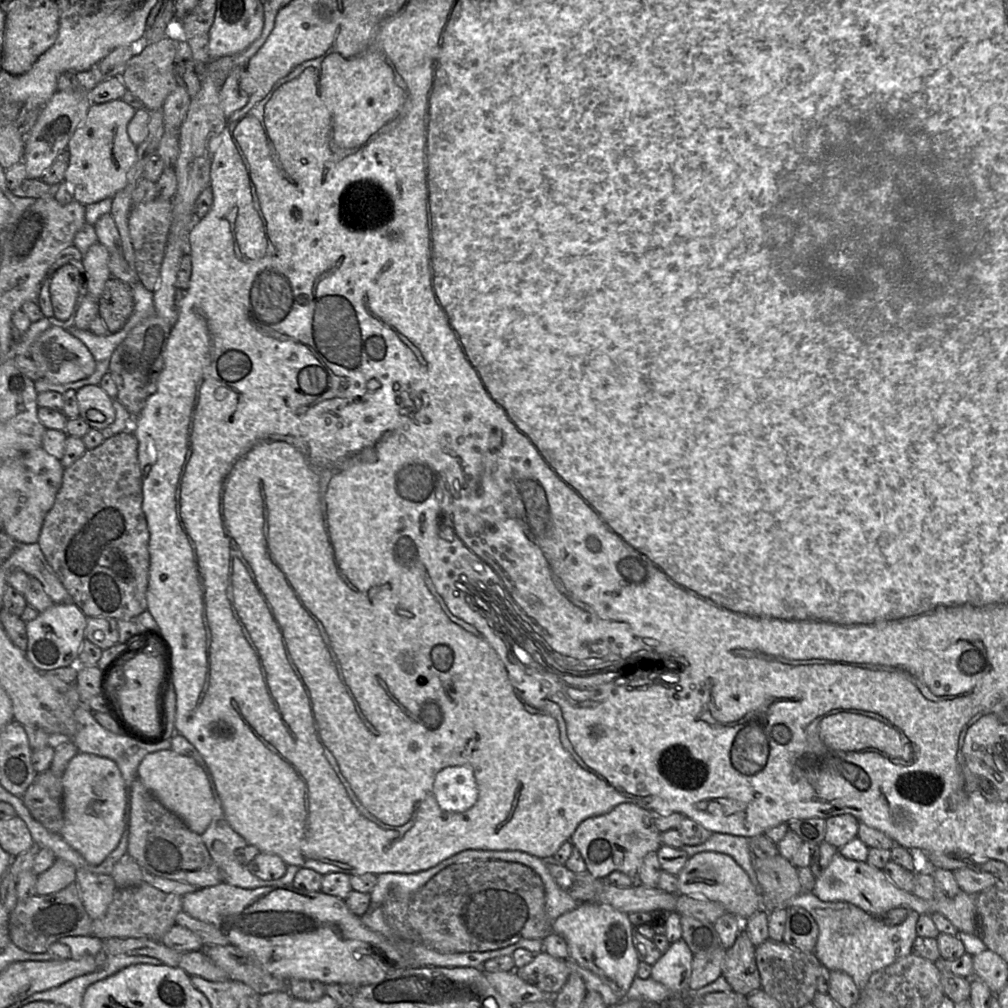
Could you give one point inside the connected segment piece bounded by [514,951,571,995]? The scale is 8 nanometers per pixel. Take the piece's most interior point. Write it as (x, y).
(548, 974)

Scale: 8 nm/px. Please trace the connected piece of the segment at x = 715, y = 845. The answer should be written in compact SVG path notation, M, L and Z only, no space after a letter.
M713 833L710 838L699 845L683 845L684 850L690 857L702 852L717 852L731 856L737 864L747 873L750 881L763 896L757 875L752 866L752 855L748 848L748 838L725 833Z

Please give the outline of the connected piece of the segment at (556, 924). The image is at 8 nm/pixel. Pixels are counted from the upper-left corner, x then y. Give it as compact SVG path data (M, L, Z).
M579 903L577 907L559 916L552 924L552 932L563 937L568 946L569 958L579 966L596 974L622 1001L633 980L637 977L640 963L633 944L633 925L628 914L614 909L611 905L600 903Z

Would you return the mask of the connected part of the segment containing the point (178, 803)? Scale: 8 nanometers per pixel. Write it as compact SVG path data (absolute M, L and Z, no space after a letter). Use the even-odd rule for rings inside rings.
M171 749L145 756L138 768L138 778L152 795L177 815L193 832L201 835L213 820L213 786L197 762Z

